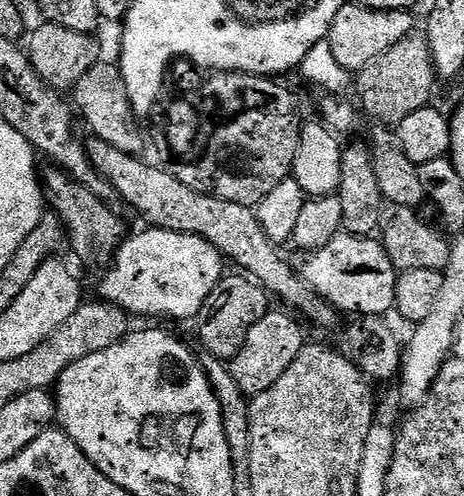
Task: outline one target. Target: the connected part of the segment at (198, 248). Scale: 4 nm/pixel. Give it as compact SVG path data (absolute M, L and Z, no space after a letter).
M145 228L139 234L131 233L118 247L114 261L110 263L106 274L99 284L98 290L101 301L111 302L131 316L137 314L151 314L158 318L190 318L197 319L204 300L216 288L216 284L224 277L222 265L224 259L216 247L206 238L195 234L181 234L171 230L159 230L157 228Z

